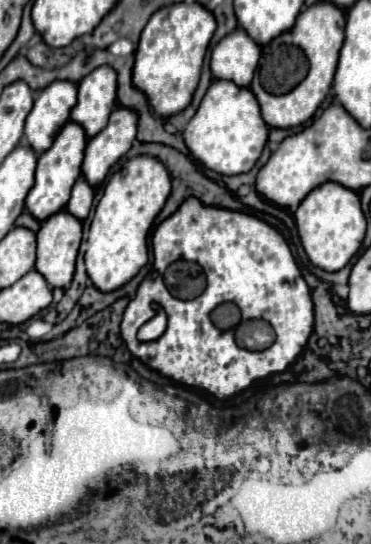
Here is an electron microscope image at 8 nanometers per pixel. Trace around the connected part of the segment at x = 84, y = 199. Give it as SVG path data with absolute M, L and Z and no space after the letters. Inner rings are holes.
M80 176L76 180L76 186L72 188L72 198L68 200L66 210L76 216L78 220L84 220L92 208L92 200L94 200L94 192L90 188L90 184L84 180L84 176Z

